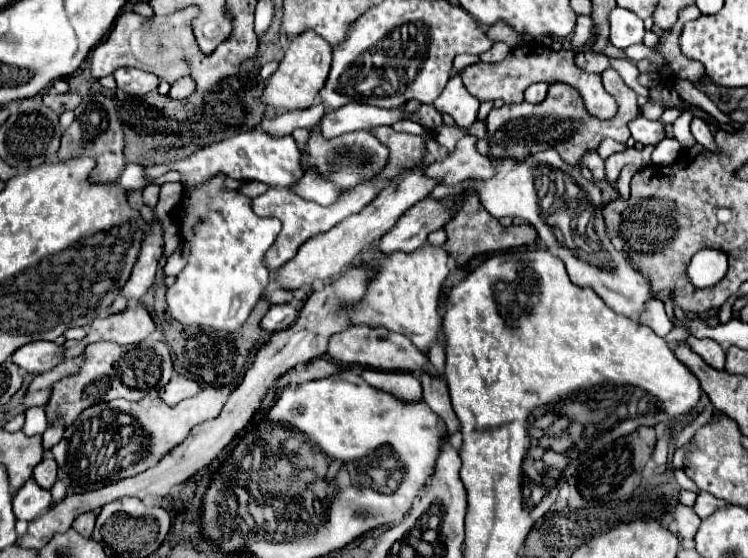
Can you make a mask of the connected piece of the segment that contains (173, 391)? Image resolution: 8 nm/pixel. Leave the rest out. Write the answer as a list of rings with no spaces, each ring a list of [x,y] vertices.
[[[176,374],[176,376],[172,376],[172,380],[170,380],[166,386],[162,386],[162,388],[158,390],[158,396],[160,396],[166,404],[174,406],[174,404],[178,404],[178,402],[182,402],[182,400],[186,400],[186,398],[192,398],[192,396],[198,394],[200,390],[202,390],[202,386],[200,386],[198,380],[192,380],[192,378],[186,378],[186,376]]]

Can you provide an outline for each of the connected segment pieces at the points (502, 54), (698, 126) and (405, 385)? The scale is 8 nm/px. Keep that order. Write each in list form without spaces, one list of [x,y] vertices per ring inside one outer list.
[[[496,42],[488,52],[484,52],[480,58],[484,60],[484,62],[498,62],[498,60],[504,60],[506,56],[508,56],[508,52],[510,52],[510,46],[508,44],[504,44],[504,42]]]
[[[694,118],[694,120],[692,120],[692,134],[694,134],[694,138],[698,140],[698,144],[702,144],[706,150],[710,150],[710,152],[714,152],[714,154],[722,154],[720,146],[714,142],[714,136],[712,136],[708,124],[706,124],[702,118]]]
[[[362,368],[360,374],[370,386],[390,392],[396,398],[410,400],[410,402],[422,400],[422,386],[418,378],[410,372],[382,372],[374,368]]]

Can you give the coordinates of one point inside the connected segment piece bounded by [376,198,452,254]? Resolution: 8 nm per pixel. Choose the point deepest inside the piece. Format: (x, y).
(411, 231)

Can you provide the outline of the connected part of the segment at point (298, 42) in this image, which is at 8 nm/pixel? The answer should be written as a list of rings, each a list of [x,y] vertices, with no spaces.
[[[304,32],[292,38],[284,60],[280,62],[278,70],[268,78],[266,88],[262,92],[262,102],[276,112],[280,110],[304,110],[316,104],[318,90],[326,84],[328,72],[332,64],[332,46],[314,32]]]

